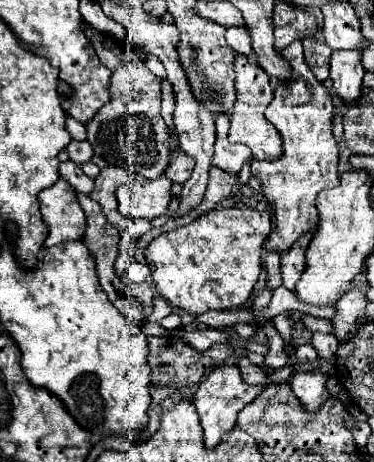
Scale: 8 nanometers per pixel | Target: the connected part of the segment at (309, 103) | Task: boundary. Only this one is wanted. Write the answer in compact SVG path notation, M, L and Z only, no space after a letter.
M293 42L281 52L291 64L291 80L277 84L275 96L267 106L265 118L279 130L283 138L283 156L273 162L253 160L251 174L261 182L263 200L275 210L275 230L269 234L267 252L287 252L299 236L319 226L315 196L321 190L339 185L339 148L333 138L333 100L329 90L313 76L303 58L301 42Z

